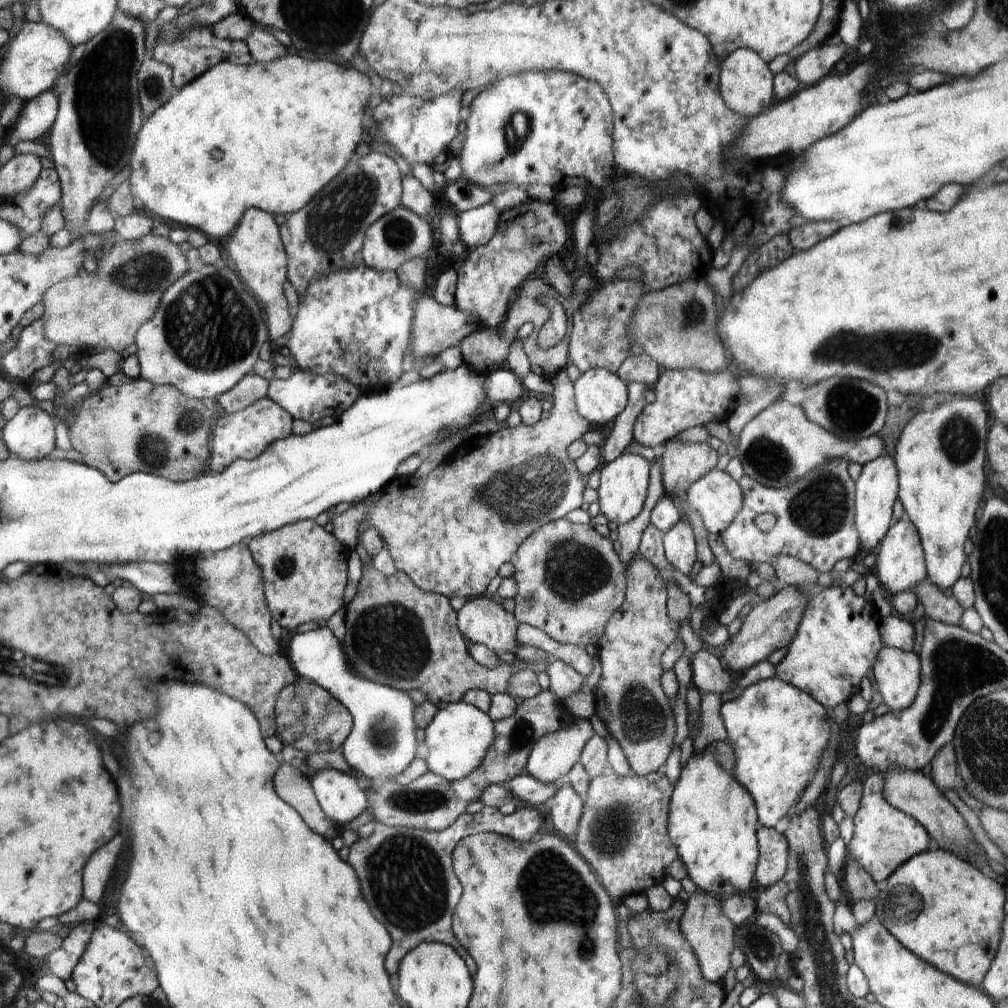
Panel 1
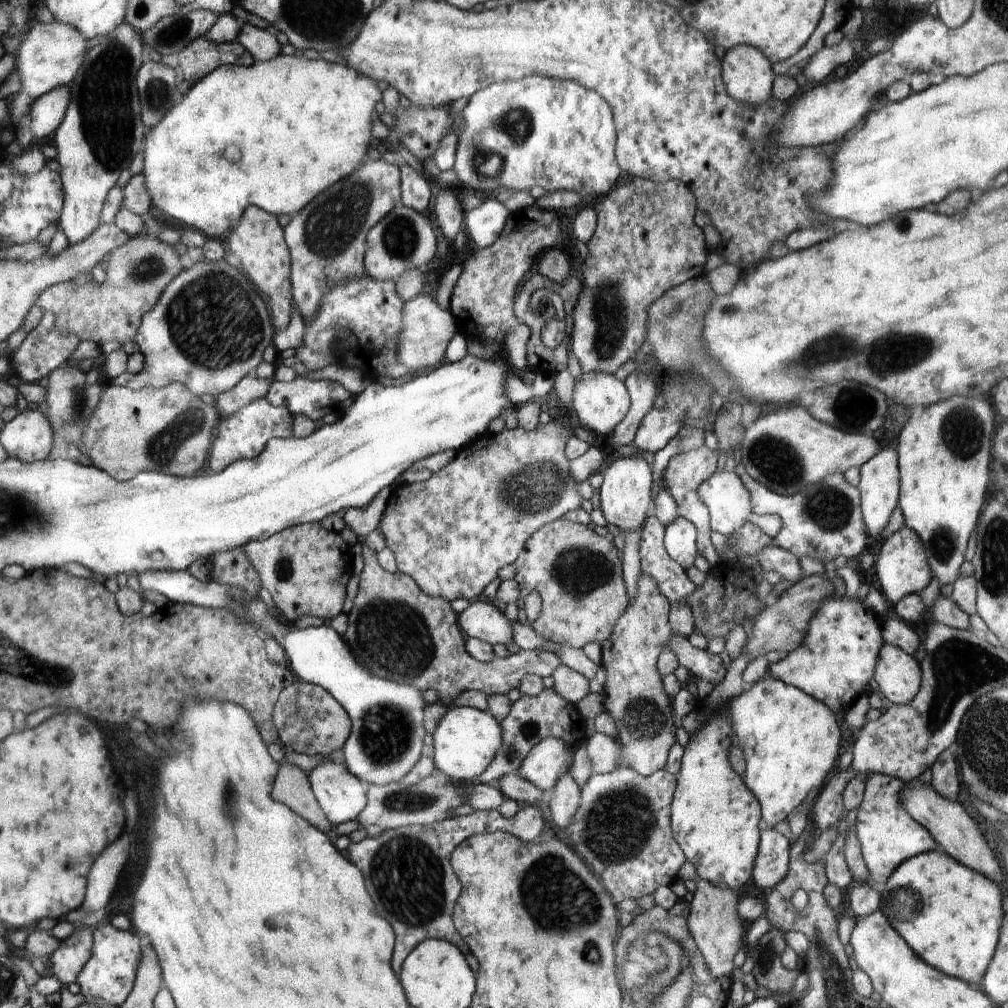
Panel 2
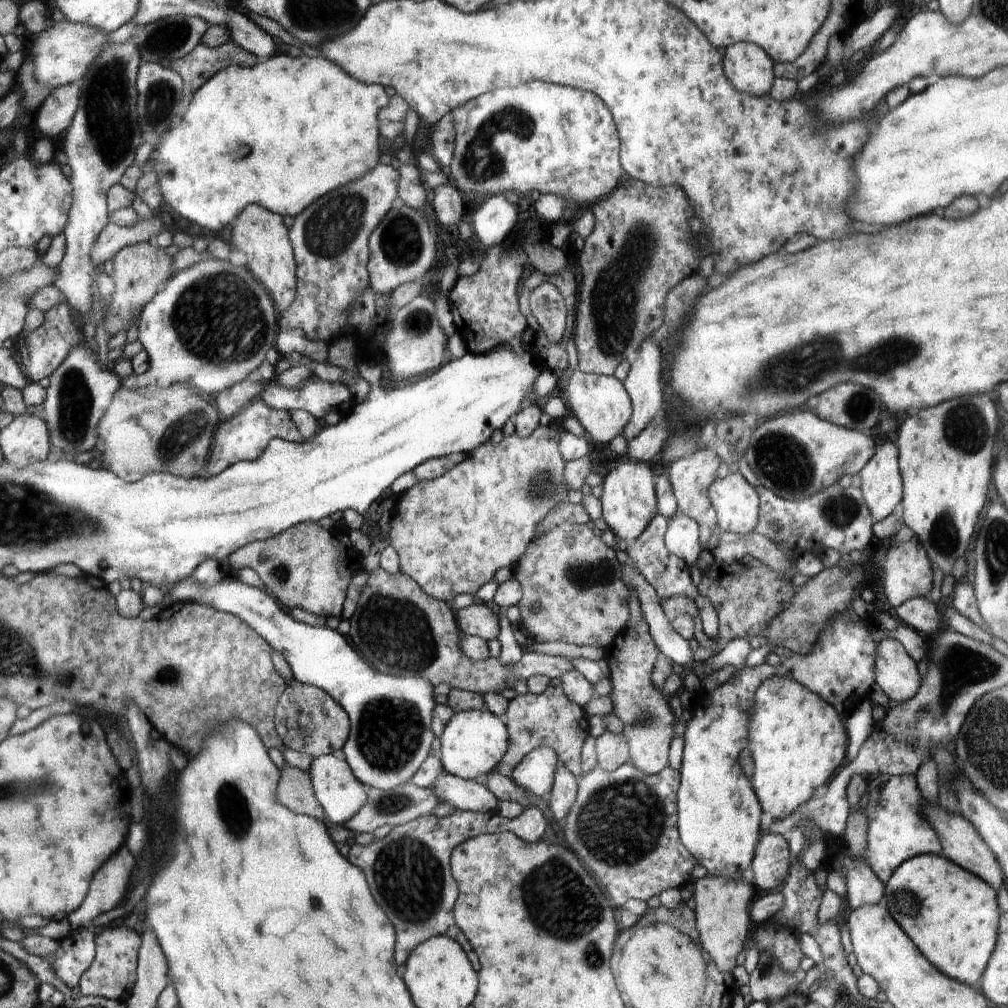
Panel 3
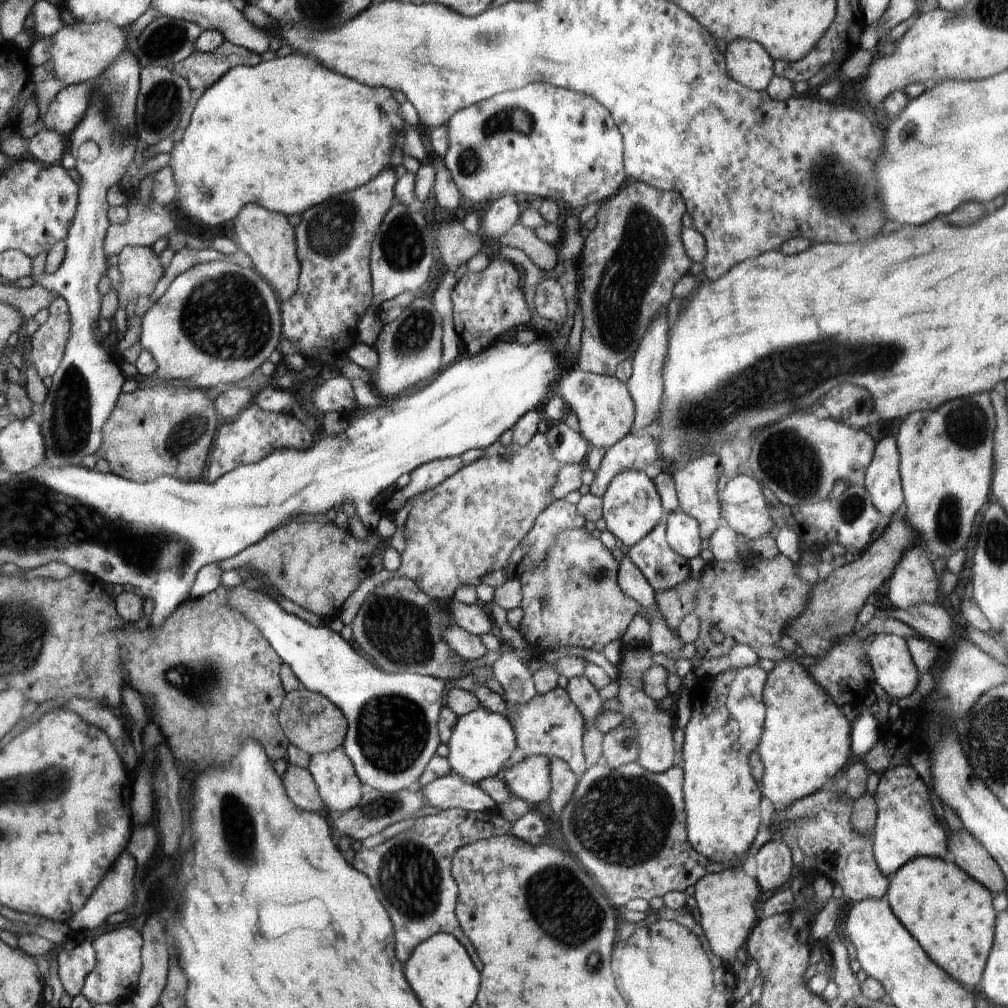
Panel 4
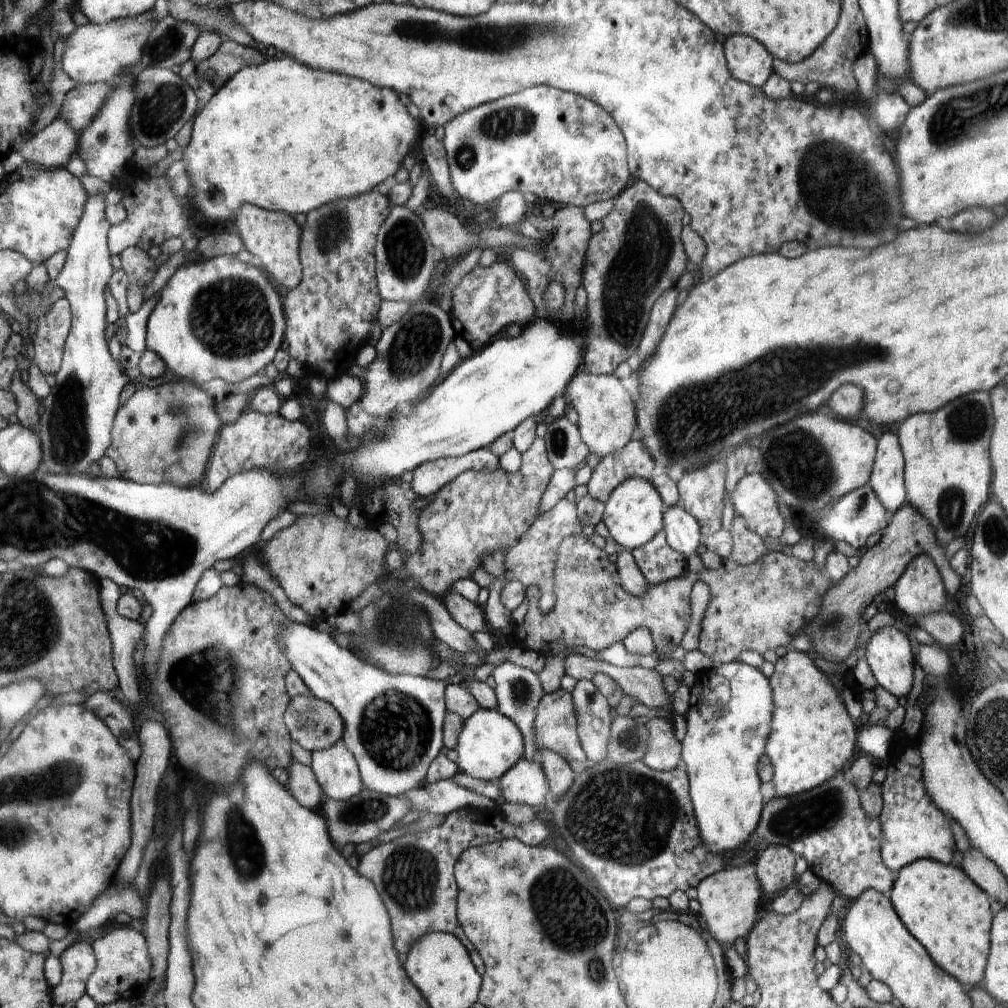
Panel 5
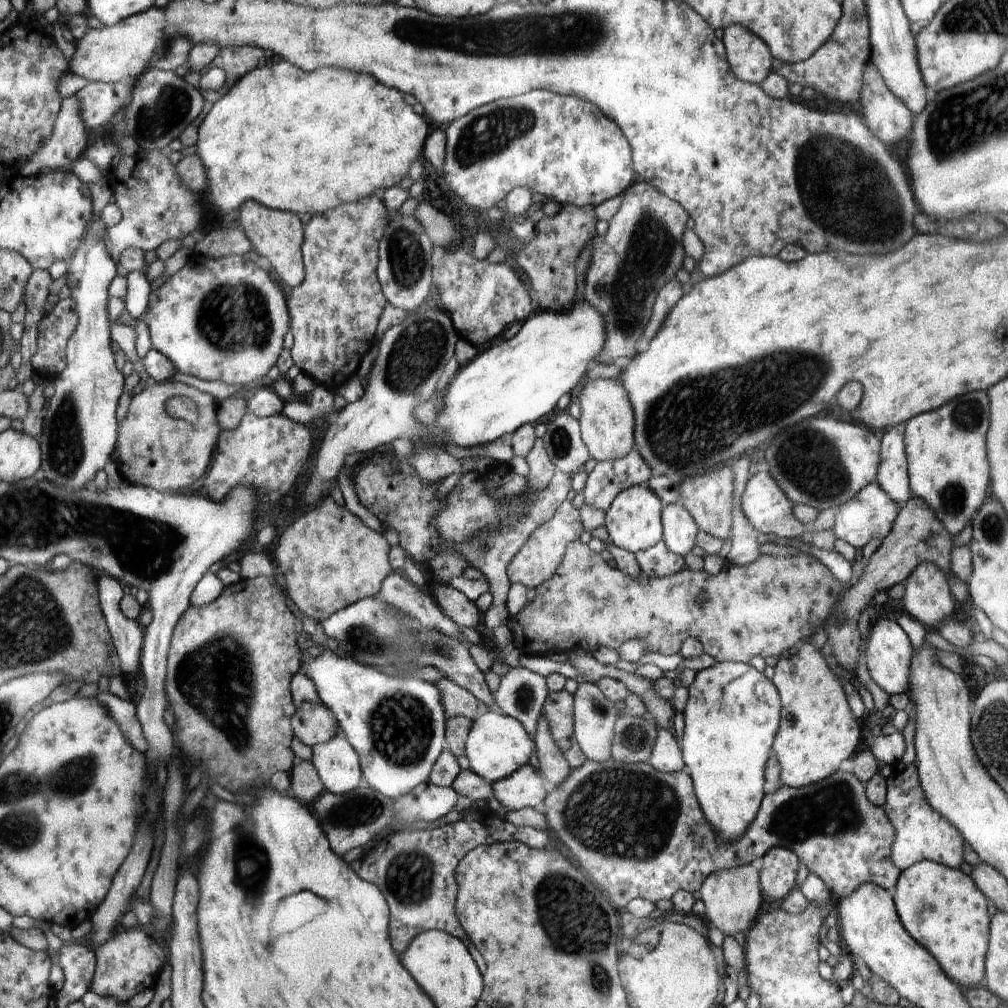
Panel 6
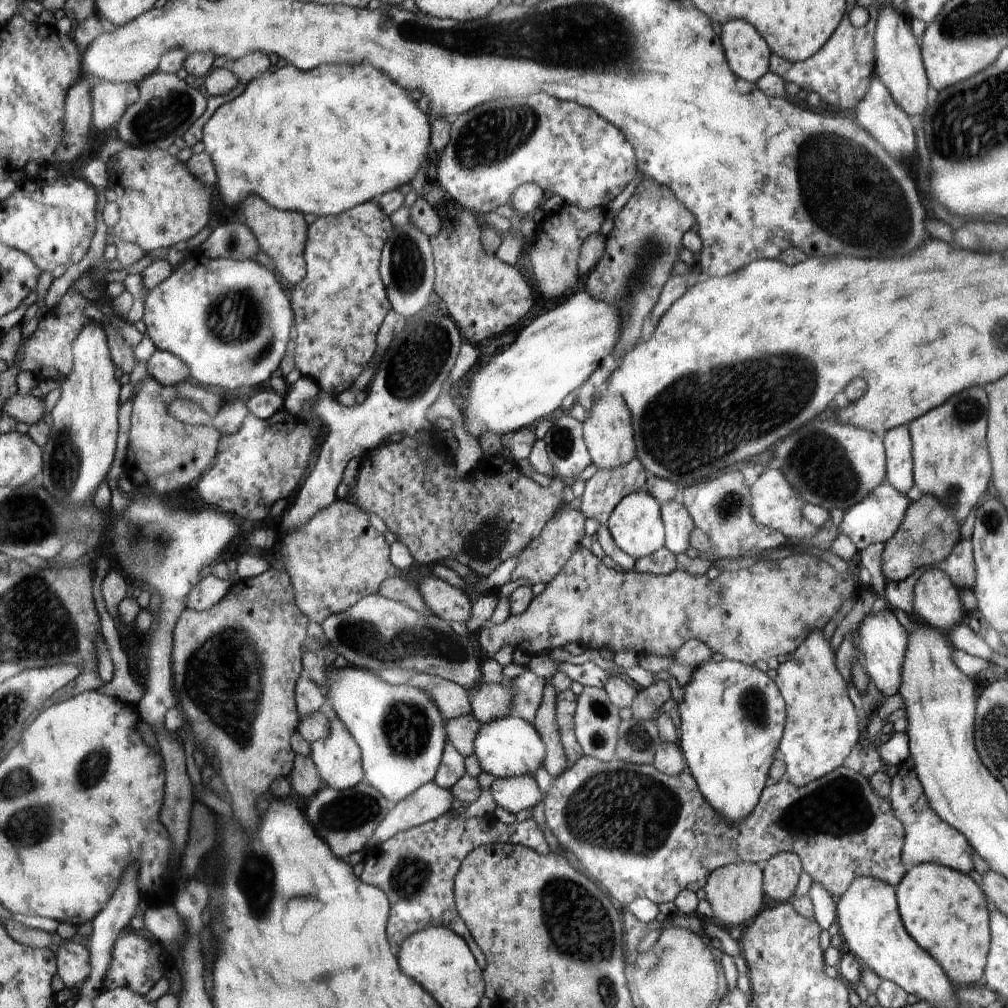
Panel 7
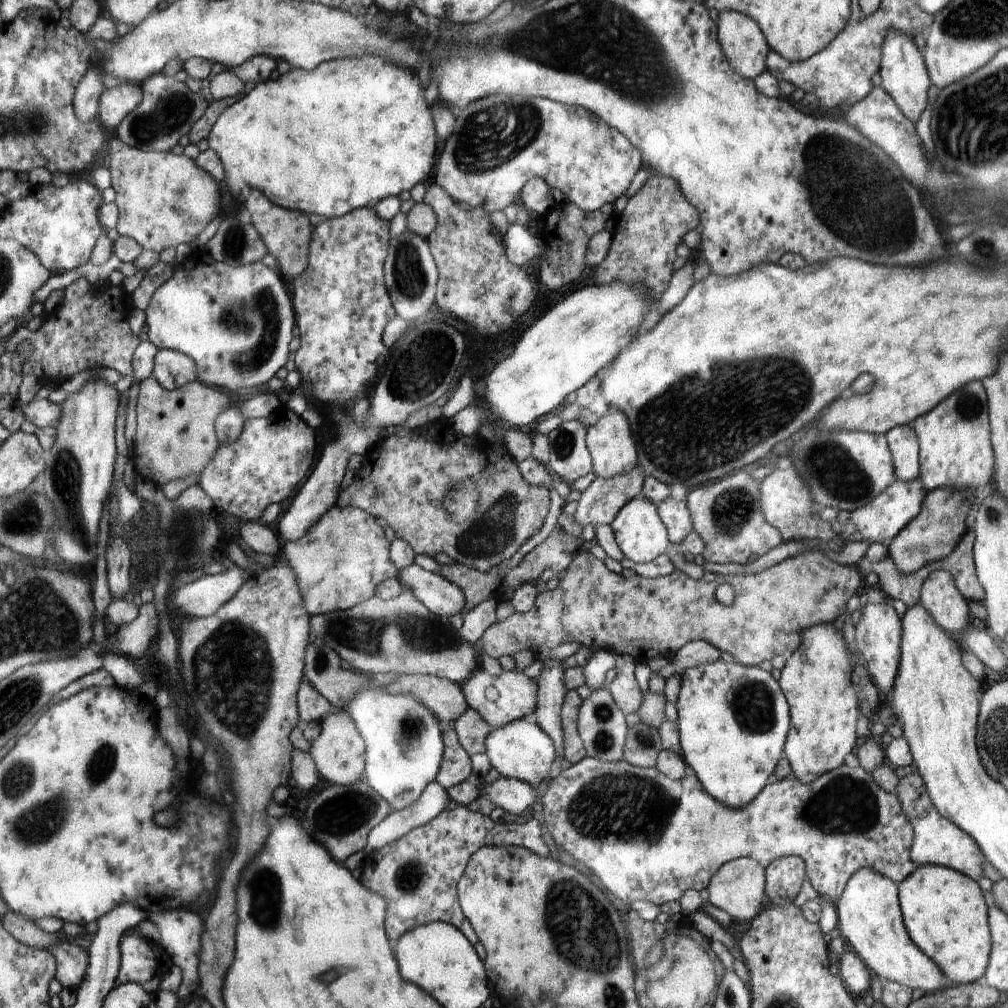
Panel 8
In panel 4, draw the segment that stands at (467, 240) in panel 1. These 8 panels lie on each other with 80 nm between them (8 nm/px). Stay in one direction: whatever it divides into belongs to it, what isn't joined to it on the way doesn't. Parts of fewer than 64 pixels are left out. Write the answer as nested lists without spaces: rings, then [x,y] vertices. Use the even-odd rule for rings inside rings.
[[[506,193],[490,202],[488,211],[481,216],[480,234],[486,239],[496,240],[520,220],[524,207],[516,201],[513,193]]]

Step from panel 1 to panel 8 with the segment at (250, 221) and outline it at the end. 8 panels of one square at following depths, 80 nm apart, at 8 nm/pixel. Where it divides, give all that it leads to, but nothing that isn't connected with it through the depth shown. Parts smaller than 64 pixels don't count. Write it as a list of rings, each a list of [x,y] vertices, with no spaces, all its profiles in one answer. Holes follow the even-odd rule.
[[[251,189],[244,206],[250,212],[251,223],[262,237],[268,253],[278,260],[277,264],[284,276],[291,281],[298,275],[302,275],[307,270],[306,266],[309,266],[308,244],[311,243],[310,236],[313,236],[308,215],[274,204],[269,197],[264,196],[258,189]]]

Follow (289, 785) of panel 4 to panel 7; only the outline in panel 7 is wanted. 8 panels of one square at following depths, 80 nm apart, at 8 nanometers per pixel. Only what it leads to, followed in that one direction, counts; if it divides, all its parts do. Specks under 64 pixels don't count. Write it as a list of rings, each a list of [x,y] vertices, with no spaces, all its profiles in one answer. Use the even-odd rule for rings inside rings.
[[[296,755],[293,760],[293,775],[291,787],[302,796],[308,798],[314,796],[324,786],[318,769],[311,756]]]

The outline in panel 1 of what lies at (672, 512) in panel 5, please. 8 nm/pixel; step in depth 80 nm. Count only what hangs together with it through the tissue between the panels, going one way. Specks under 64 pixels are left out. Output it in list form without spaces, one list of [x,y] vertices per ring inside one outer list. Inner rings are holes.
[[[682,519],[663,533],[666,558],[685,575],[690,574],[696,564],[695,536],[692,524]]]

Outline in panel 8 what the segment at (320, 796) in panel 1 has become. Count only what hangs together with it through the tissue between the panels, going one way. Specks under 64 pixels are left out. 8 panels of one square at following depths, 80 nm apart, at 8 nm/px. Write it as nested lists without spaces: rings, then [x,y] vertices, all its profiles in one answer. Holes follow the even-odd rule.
[[[344,710],[321,719],[320,734],[311,742],[309,753],[314,759],[321,781],[330,785],[351,785],[364,776],[364,740],[357,725]]]

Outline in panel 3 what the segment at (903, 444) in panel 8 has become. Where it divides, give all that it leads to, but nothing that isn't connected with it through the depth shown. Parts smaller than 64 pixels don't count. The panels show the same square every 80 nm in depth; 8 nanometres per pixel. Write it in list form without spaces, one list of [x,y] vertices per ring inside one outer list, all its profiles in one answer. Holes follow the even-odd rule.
[[[885,442],[859,472],[862,480],[861,491],[875,522],[890,516],[890,512],[903,499],[904,478],[900,478],[901,470],[898,470],[898,449],[895,443]]]

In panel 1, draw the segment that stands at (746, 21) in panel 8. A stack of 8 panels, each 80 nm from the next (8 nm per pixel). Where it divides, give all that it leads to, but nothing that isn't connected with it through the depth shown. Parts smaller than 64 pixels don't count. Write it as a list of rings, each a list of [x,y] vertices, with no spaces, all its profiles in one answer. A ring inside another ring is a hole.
[[[739,48],[723,59],[721,72],[721,95],[726,104],[737,113],[747,117],[760,115],[774,100],[772,72],[766,62],[754,49]]]

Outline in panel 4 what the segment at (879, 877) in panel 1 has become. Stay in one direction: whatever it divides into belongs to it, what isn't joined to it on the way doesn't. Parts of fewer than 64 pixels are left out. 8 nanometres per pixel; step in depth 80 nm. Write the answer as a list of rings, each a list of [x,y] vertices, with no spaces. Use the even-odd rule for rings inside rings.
[[[911,765],[892,767],[881,773],[880,782],[874,793],[877,819],[871,839],[877,864],[889,878],[906,863],[918,857],[944,859],[948,854],[946,828],[938,824],[929,790]]]

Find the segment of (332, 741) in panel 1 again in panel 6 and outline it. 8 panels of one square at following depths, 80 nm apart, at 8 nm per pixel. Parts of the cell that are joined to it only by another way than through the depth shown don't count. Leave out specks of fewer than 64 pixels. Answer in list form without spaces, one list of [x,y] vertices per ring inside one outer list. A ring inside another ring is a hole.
[[[303,702],[293,714],[292,725],[295,736],[310,748],[328,742],[340,729],[328,707],[309,702]]]

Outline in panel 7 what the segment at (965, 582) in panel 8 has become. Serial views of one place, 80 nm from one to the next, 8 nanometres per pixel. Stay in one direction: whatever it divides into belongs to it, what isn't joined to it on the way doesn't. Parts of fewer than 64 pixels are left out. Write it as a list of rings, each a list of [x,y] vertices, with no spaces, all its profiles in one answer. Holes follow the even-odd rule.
[[[971,538],[961,539],[951,550],[946,560],[936,564],[938,569],[949,573],[958,588],[975,587],[975,562],[973,559],[973,542]]]

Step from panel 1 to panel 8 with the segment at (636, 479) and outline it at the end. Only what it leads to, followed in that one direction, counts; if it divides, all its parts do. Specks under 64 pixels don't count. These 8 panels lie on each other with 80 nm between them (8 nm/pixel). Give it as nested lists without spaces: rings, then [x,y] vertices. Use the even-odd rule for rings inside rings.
[[[644,496],[629,500],[616,515],[610,526],[615,534],[616,542],[626,558],[635,563],[649,563],[657,556],[663,555],[672,548],[669,541],[668,529],[660,517],[659,508]]]

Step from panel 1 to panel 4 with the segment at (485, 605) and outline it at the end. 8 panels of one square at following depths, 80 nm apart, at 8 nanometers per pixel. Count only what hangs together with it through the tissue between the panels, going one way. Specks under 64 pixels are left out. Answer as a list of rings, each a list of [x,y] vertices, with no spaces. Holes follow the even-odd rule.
[[[455,596],[447,603],[447,611],[452,622],[470,634],[481,637],[483,634],[489,633],[492,628],[490,616],[484,608],[480,608],[476,604],[468,606],[468,604],[458,602]]]

